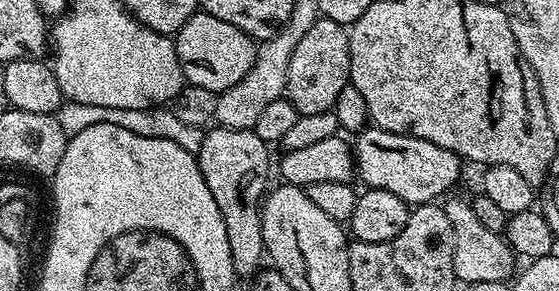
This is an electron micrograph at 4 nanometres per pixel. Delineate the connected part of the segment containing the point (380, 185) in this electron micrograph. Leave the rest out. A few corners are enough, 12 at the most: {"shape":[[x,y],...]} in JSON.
{"shape":[[370,125],[357,178],[411,205],[441,200],[463,164],[420,137]]}

